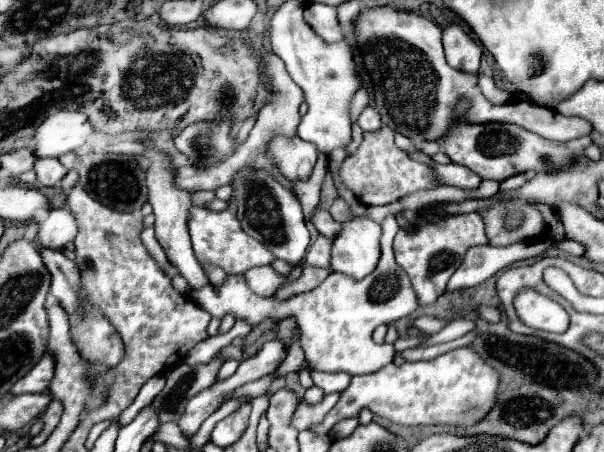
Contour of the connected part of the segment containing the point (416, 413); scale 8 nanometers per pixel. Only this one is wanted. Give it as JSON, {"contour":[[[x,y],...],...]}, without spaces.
{"contour":[[[470,346],[446,352],[428,362],[404,362],[400,366],[388,364],[374,374],[354,376],[350,386],[340,394],[338,404],[326,414],[326,418],[320,424],[312,426],[310,430],[318,436],[326,436],[330,434],[334,424],[338,424],[344,418],[358,418],[364,408],[368,408],[374,416],[386,418],[388,422],[400,424],[400,426],[448,426],[448,428],[460,430],[484,420],[490,414],[490,410],[496,406],[500,384],[502,384],[500,374],[484,358],[480,358],[480,354]]]}

